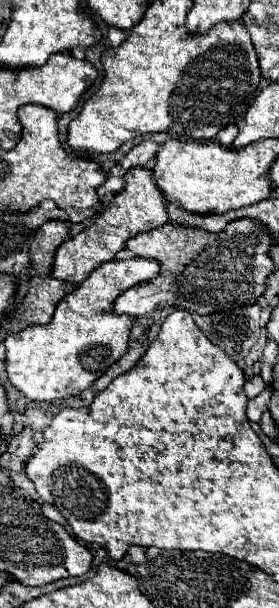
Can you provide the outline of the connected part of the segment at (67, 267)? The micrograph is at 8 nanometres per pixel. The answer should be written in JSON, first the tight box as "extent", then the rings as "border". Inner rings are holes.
{"extent":[51,167,167,285],"border":[[[133,167],[131,171],[125,173],[125,187],[115,195],[113,203],[99,213],[97,221],[89,229],[83,229],[79,235],[69,237],[67,241],[59,245],[55,259],[53,259],[51,277],[77,285],[85,277],[89,277],[89,273],[99,263],[111,261],[117,251],[125,249],[125,241],[129,237],[135,237],[149,229],[157,229],[165,223],[167,223],[165,199],[159,187],[155,185],[151,171],[147,171],[145,167]]]}

